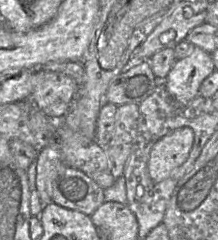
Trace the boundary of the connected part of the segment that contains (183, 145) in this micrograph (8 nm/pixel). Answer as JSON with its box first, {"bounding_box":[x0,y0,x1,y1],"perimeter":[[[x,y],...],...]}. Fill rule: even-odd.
{"bounding_box":[148,127,194,181],"perimeter":[[[190,127],[176,129],[158,140],[152,147],[148,170],[154,181],[162,181],[188,158],[194,143]]]}

